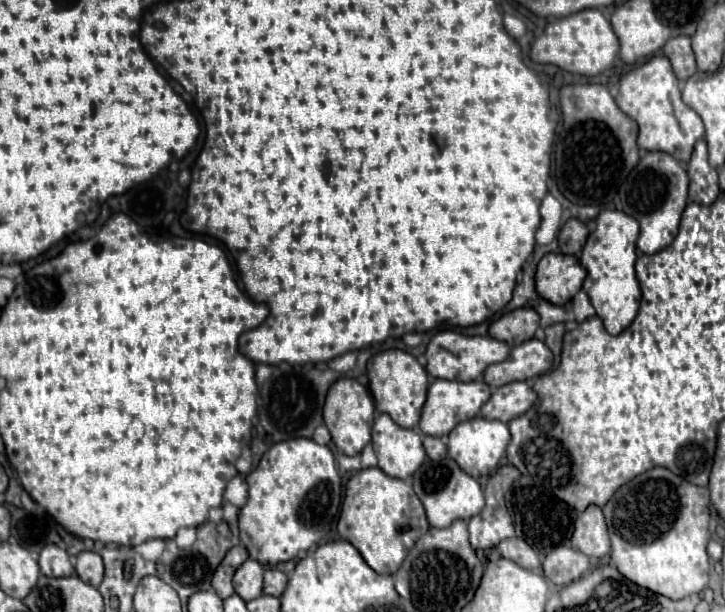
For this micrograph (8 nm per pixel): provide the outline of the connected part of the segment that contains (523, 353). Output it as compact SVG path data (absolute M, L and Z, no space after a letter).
M528 339L516 345L510 353L510 359L502 363L494 363L484 371L484 381L496 389L512 381L528 381L546 373L554 363L552 351L546 347L544 341Z

